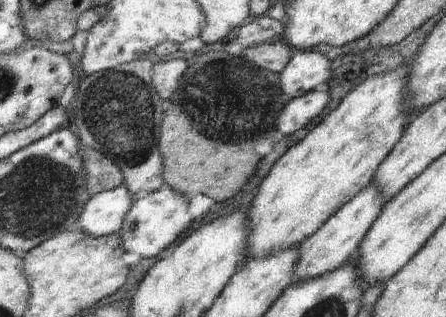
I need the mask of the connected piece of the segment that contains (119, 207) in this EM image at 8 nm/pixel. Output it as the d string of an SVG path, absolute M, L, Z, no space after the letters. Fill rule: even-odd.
M128 187L105 190L94 194L86 203L79 228L94 238L112 236L122 230L126 215L133 207Z

